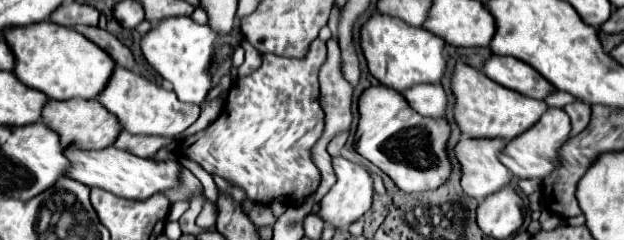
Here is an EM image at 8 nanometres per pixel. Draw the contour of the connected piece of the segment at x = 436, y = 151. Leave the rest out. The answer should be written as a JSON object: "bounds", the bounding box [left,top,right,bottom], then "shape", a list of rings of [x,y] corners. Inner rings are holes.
{"bounds":[357,86,453,192],"shape":[[[375,86],[375,88],[367,88],[361,94],[359,100],[359,126],[357,126],[357,154],[361,154],[365,160],[369,160],[371,164],[375,164],[377,168],[381,168],[395,184],[399,190],[403,192],[427,192],[427,190],[437,190],[439,186],[443,186],[443,182],[447,182],[447,178],[451,178],[453,166],[447,154],[447,140],[451,134],[451,126],[445,118],[425,118],[421,114],[417,114],[407,100],[385,86]]]}

